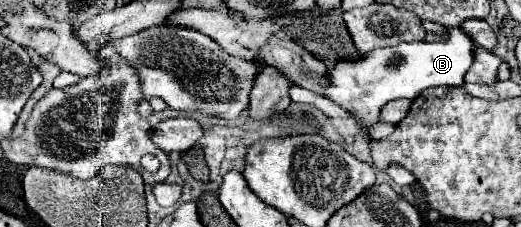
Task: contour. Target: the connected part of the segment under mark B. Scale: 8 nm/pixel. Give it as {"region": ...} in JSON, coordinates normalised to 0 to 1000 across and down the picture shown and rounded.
{"region":[[[868,123],[860,141],[856,185],[772,185],[749,211],[718,211],[714,229],[691,247],[687,264],[649,264],[641,273],[641,291],[630,291],[626,344],[633,370],[622,405],[622,432],[660,476],[683,529],[691,564],[691,599],[699,599],[702,617],[714,617],[710,581],[722,546],[729,546],[729,493],[749,441],[764,441],[764,432],[795,441],[798,423],[806,423],[806,405],[814,405],[818,388],[833,388],[833,379],[887,379],[891,317],[906,282],[906,220],[910,220],[906,176],[883,123]]]}

